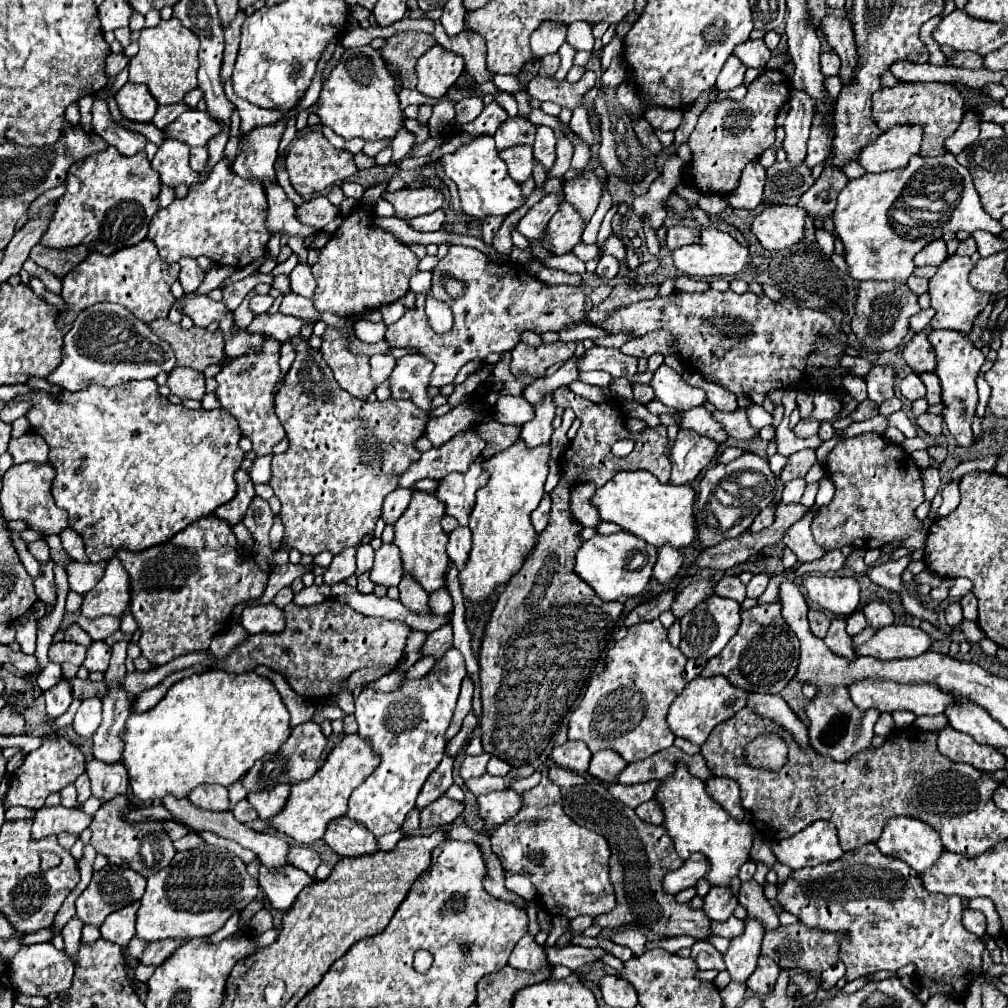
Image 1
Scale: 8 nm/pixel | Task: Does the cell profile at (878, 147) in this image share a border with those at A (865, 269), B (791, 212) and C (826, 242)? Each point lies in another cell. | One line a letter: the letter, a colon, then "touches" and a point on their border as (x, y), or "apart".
A: touches (893, 169)
B: apart
C: apart

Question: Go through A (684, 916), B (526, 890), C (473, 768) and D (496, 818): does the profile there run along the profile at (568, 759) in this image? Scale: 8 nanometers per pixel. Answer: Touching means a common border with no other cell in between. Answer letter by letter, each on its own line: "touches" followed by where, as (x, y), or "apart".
A: touches (568, 769)
B: apart
C: apart
D: apart

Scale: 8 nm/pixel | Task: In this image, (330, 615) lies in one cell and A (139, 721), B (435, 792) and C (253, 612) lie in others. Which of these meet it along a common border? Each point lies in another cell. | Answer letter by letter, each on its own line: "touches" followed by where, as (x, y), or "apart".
A: touches (234, 673)
B: apart
C: touches (274, 633)

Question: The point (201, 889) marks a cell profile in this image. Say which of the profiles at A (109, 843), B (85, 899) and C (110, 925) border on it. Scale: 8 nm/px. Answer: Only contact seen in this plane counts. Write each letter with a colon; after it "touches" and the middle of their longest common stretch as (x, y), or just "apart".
A: touches (164, 867)
B: touches (144, 890)
C: touches (136, 918)

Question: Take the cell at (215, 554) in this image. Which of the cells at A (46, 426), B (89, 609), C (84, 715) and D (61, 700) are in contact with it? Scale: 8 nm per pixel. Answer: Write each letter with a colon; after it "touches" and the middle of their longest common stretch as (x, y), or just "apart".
A: touches (166, 541)
B: touches (129, 582)
C: apart
D: apart

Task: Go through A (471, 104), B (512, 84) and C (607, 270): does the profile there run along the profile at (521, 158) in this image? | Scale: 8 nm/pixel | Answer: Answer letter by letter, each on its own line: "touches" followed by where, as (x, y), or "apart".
A: apart
B: apart
C: apart

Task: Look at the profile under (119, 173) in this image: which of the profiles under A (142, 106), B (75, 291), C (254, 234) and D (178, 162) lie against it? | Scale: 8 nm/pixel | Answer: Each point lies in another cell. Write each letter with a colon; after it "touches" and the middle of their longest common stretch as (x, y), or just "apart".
A: apart
B: touches (118, 249)
C: touches (150, 221)
D: touches (155, 171)

